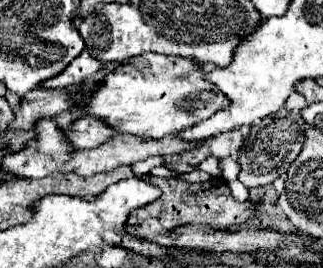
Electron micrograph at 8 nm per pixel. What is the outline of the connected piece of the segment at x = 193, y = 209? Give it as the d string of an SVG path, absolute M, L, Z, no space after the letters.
M150 174L140 178L161 188L161 192L163 192L161 198L155 202L149 202L145 210L147 210L147 216L157 218L161 222L161 226L165 226L165 228L177 228L179 224L203 224L203 226L211 226L213 230L227 230L231 226L244 223L254 213L254 205L249 200L245 202L234 200L231 190L223 178L211 178L209 182L203 182L203 184L187 184L183 180L160 178Z

